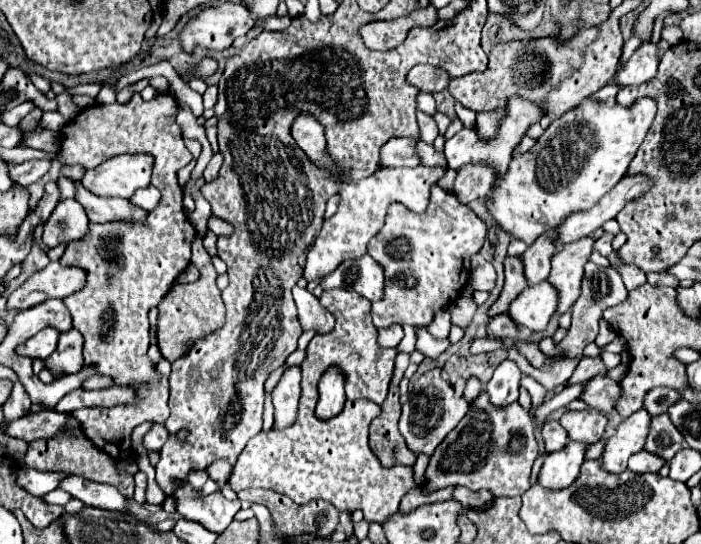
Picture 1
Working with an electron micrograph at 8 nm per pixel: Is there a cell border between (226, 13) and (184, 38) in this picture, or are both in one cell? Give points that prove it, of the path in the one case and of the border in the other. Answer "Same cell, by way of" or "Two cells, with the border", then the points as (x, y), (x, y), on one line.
Same cell, by way of (186, 34)

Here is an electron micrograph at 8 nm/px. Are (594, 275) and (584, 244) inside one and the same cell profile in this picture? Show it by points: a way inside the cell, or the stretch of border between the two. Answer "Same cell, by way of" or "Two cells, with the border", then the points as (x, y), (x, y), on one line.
Two cells, with the border (570, 311), (571, 306), (580, 296), (584, 267), (589, 261)

